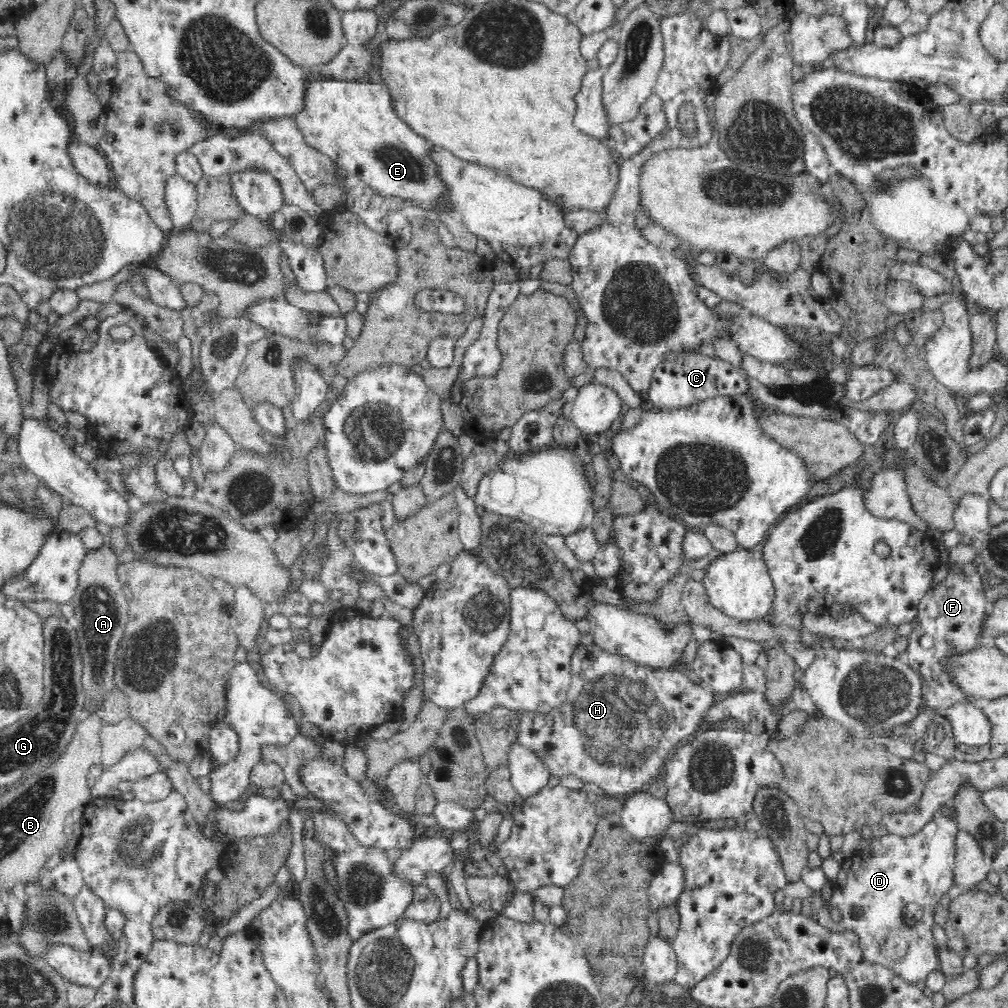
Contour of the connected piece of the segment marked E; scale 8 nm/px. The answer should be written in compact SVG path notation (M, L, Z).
M326 79L312 80L306 88L306 110L294 116L294 119L310 146L336 161L338 167L344 169L351 180L361 181L378 190L383 196L406 201L423 210L454 211L449 201L449 185L441 178L440 168L434 161L434 146L398 115L393 96L382 82L347 83Z

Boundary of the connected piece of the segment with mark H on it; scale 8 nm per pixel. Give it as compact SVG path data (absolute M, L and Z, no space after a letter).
M596 641L592 644L578 644L571 658L571 684L567 694L567 702L550 712L529 712L529 710L519 711L521 720L520 731L517 733L517 742L522 748L528 748L546 765L550 775L563 777L565 774L574 774L578 780L586 780L590 786L601 789L600 794L617 794L618 792L638 793L640 790L648 790L654 784L658 772L662 772L663 766L672 754L677 753L677 749L683 745L694 732L696 732L704 712L714 705L715 692L706 690L702 685L692 682L676 667L653 668L649 665L637 664L629 657L620 653L612 653L603 650Z

